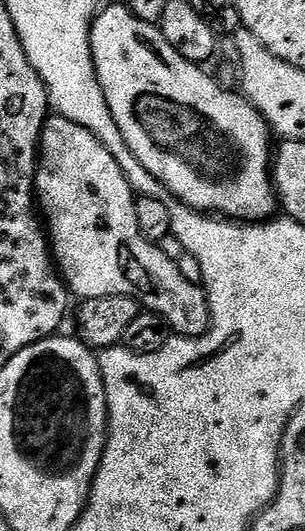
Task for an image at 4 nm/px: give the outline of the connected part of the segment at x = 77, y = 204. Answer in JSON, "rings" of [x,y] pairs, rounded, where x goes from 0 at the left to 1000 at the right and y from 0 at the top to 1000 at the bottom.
{"rings":[[[170,215],[144,230],[144,250],[131,256],[125,315],[118,318],[115,375],[151,424],[177,495],[233,556],[262,557],[266,567],[351,557],[423,557],[475,582],[505,584],[544,606],[557,606],[567,627],[597,633],[669,633],[695,612],[695,580],[682,573],[682,552],[659,537],[610,531],[587,495],[561,490],[525,469],[521,458],[482,452],[452,426],[446,401],[449,363],[413,335],[400,313],[262,234]]]}

